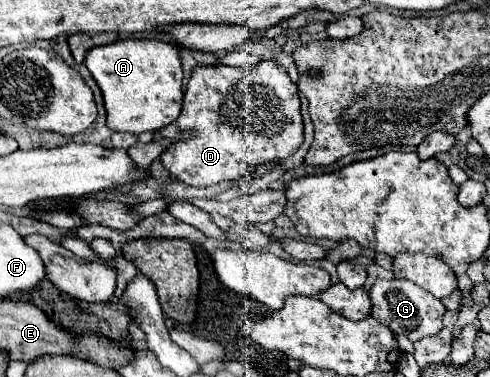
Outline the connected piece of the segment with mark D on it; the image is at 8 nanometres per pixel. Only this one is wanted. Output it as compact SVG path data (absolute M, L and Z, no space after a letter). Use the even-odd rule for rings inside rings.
M262 59L260 63L252 67L196 67L188 89L184 95L184 109L176 123L164 127L160 131L162 137L176 137L182 131L194 131L192 139L174 143L168 147L160 159L164 167L182 183L194 185L194 187L208 187L222 181L234 181L252 177L258 165L268 163L270 159L284 159L292 155L304 141L304 127L302 127L302 115L300 115L300 99L298 89L276 61Z

